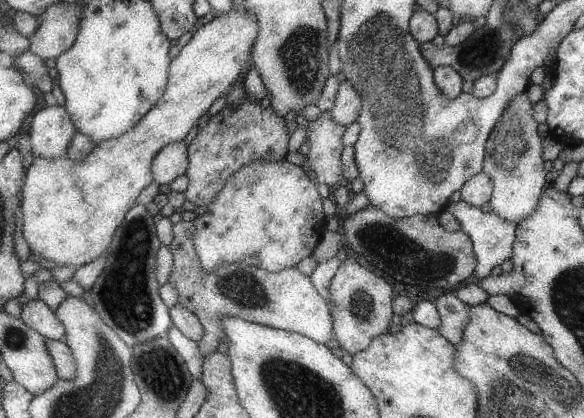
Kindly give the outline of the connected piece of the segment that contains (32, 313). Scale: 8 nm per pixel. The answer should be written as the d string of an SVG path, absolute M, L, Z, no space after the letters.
M30 300L22 307L21 318L30 328L46 338L65 341L66 325L43 300Z

